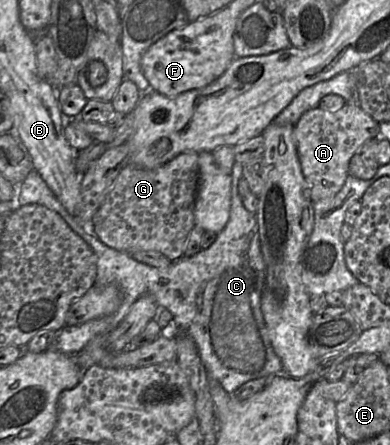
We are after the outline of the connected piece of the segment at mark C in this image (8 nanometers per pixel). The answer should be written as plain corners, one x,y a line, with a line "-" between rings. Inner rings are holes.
234,161
231,177
229,220
216,240
193,256
183,256
167,267
158,268
104,244
92,231
92,222
83,224
70,215
40,174
36,170
30,171
16,191
18,206
40,204
58,213
95,253
95,284
115,284
121,291
121,303
116,312
82,324
64,326
55,343
48,349
56,349
64,354
79,353
94,337
108,335
140,296
150,294
159,306
171,312
178,331
194,341
208,377
217,380
226,392
233,393
252,379
284,374
281,359
271,345
261,312
266,265
260,247
256,215
244,207
238,193
238,181
243,177
241,162

